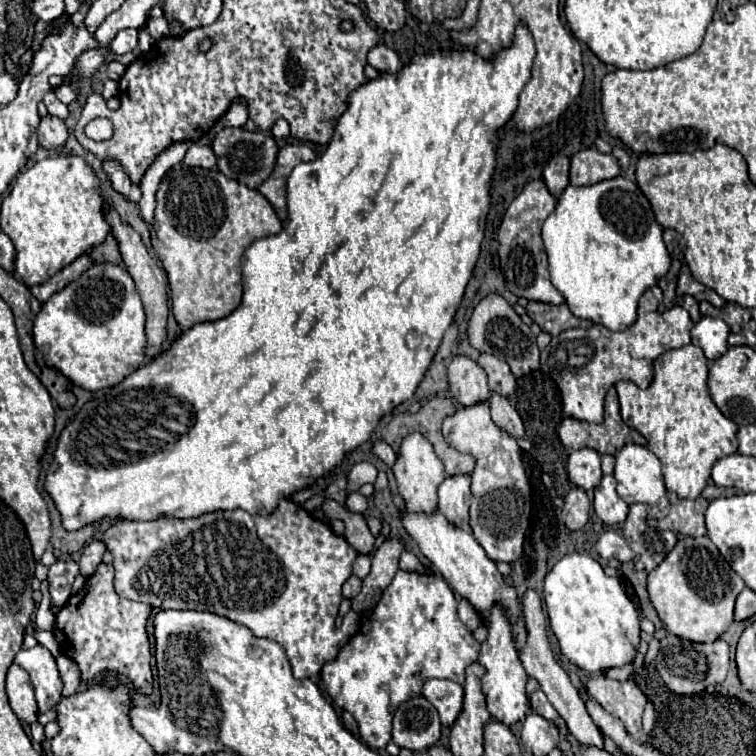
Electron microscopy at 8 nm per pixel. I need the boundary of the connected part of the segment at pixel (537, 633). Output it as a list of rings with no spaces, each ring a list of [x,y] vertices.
[[[529,588],[529,590],[523,594],[521,604],[523,604],[523,620],[525,620],[525,628],[527,628],[527,640],[525,640],[523,650],[519,652],[519,658],[521,658],[523,668],[527,670],[527,676],[539,682],[539,688],[545,692],[547,700],[553,704],[553,708],[555,708],[555,710],[559,712],[559,716],[565,720],[571,736],[573,736],[575,740],[579,740],[581,746],[601,746],[601,750],[605,750],[605,742],[603,742],[601,730],[593,724],[591,716],[589,716],[587,710],[585,710],[583,700],[581,700],[579,694],[577,694],[577,688],[571,684],[571,680],[569,680],[569,676],[565,674],[565,670],[563,670],[563,668],[555,662],[555,658],[553,658],[551,644],[549,644],[547,630],[545,630],[545,614],[543,614],[543,608],[541,608],[541,598],[537,596],[535,590]]]

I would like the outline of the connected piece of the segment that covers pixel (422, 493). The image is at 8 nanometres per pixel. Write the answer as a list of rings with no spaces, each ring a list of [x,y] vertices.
[[[407,434],[401,442],[401,450],[397,454],[397,460],[393,464],[393,474],[397,478],[399,494],[405,500],[405,506],[409,512],[433,512],[437,506],[437,486],[445,478],[445,468],[441,466],[441,460],[437,458],[433,444],[423,434]]]

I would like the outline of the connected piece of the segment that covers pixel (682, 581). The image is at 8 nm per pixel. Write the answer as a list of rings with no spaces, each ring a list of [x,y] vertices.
[[[681,538],[663,562],[649,572],[647,590],[661,622],[679,638],[691,642],[713,642],[733,622],[733,606],[745,582],[733,572],[717,546],[707,538]]]

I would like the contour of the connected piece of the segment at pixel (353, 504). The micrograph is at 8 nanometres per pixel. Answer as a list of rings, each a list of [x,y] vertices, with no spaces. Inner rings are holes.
[[[353,492],[347,496],[347,502],[345,502],[345,508],[349,512],[359,512],[363,514],[367,510],[367,498],[361,494],[361,492]]]

